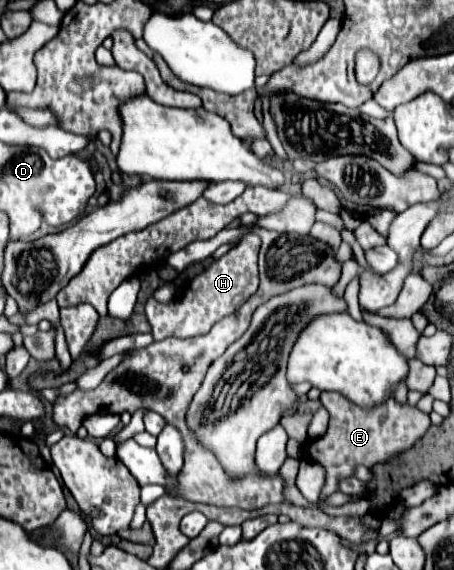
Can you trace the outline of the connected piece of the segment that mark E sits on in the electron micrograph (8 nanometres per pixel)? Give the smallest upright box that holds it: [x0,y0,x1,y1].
[303,392,431,498]

